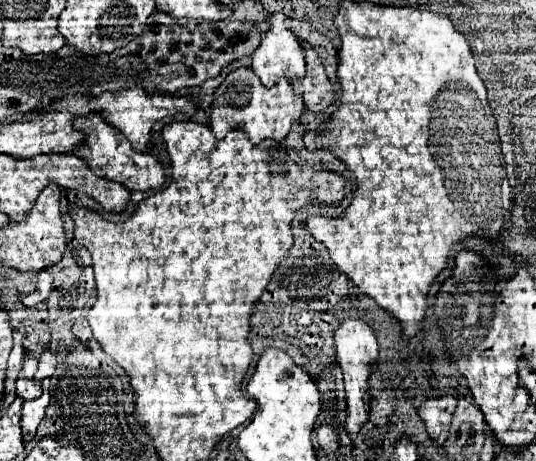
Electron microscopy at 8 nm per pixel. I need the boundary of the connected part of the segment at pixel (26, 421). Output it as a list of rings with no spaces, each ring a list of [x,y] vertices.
[[[45,378],[41,384],[43,384],[43,394],[37,400],[23,402],[23,408],[21,408],[21,430],[23,430],[25,444],[29,444],[35,438],[35,430],[37,430],[39,422],[43,420],[47,404],[49,404],[49,384],[51,384],[51,378]]]

